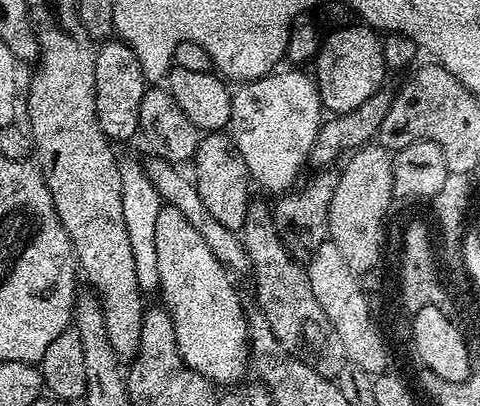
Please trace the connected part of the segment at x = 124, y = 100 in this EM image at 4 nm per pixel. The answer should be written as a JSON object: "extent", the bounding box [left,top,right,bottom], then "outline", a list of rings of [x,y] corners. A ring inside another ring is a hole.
{"extent":[96,38,148,140],"outline":[[[111,38],[97,49],[96,118],[107,140],[130,140],[139,135],[140,98],[144,98],[148,87],[146,75],[136,54],[122,40]]]}

